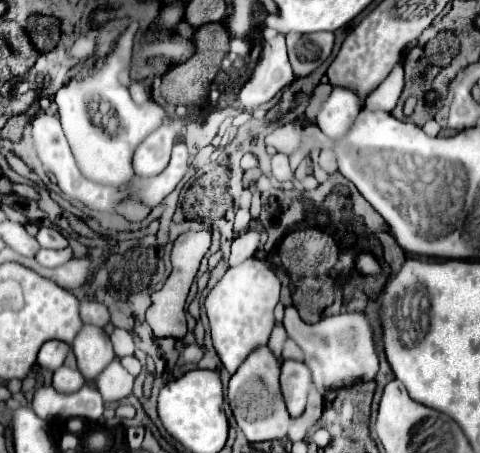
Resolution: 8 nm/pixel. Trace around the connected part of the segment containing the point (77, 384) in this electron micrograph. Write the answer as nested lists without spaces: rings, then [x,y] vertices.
[[[62,365],[58,371],[54,371],[54,379],[52,379],[52,387],[58,393],[74,393],[84,385],[84,377],[82,373],[78,373],[78,369],[70,369],[66,365]]]

